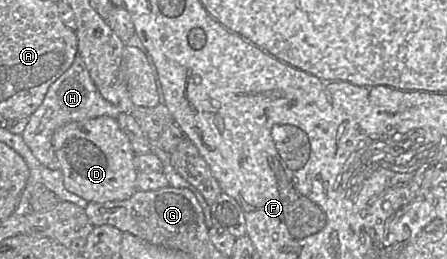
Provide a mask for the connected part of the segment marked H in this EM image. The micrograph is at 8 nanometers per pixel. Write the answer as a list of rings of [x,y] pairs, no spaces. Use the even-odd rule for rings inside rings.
[[[77,54],[70,68],[49,86],[42,104],[29,117],[28,124],[21,135],[33,155],[44,166],[57,170],[60,169],[60,163],[52,144],[52,137],[57,129],[71,122],[83,121],[99,116],[109,116],[117,119],[119,114],[119,109],[105,100],[100,94],[90,77],[83,59]]]

